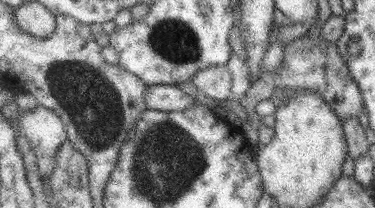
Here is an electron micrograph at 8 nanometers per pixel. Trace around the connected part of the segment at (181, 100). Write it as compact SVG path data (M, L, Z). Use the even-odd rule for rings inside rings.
M149 85L145 91L145 104L151 110L183 111L195 103L199 103L197 98L183 92L177 85Z

